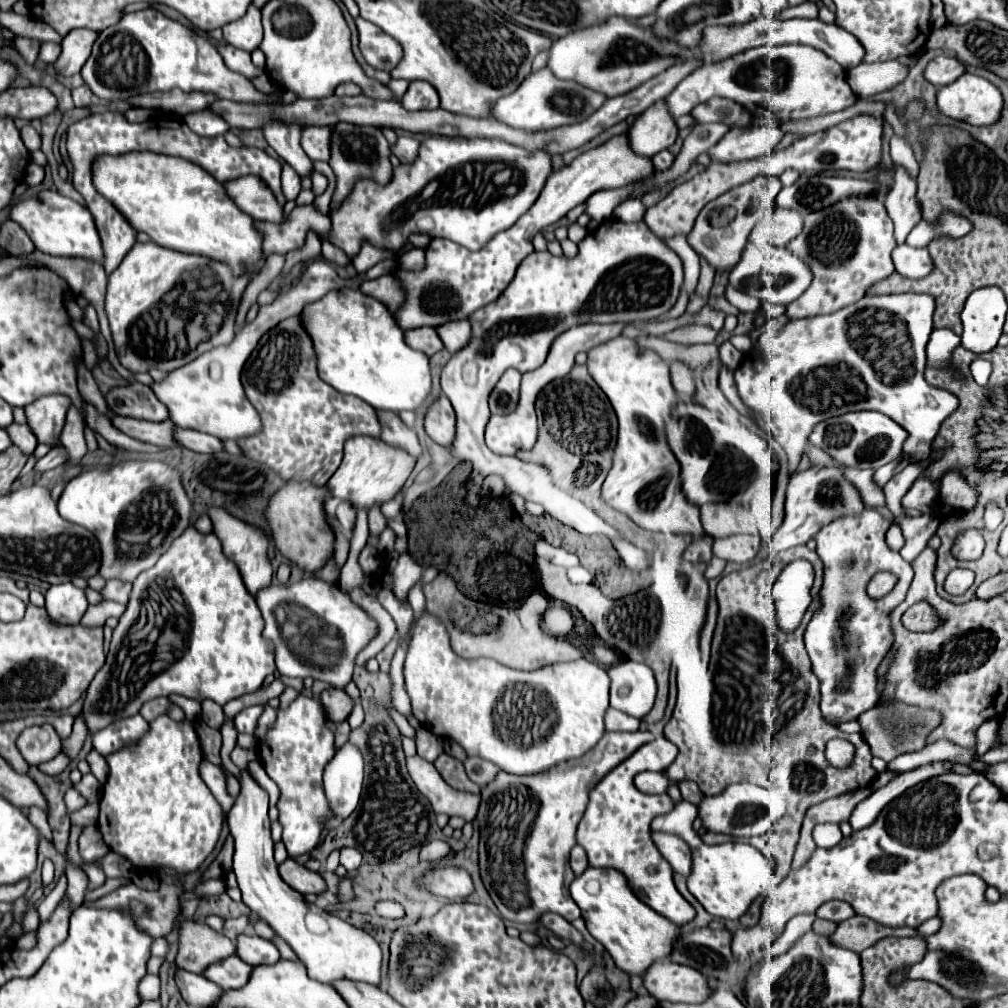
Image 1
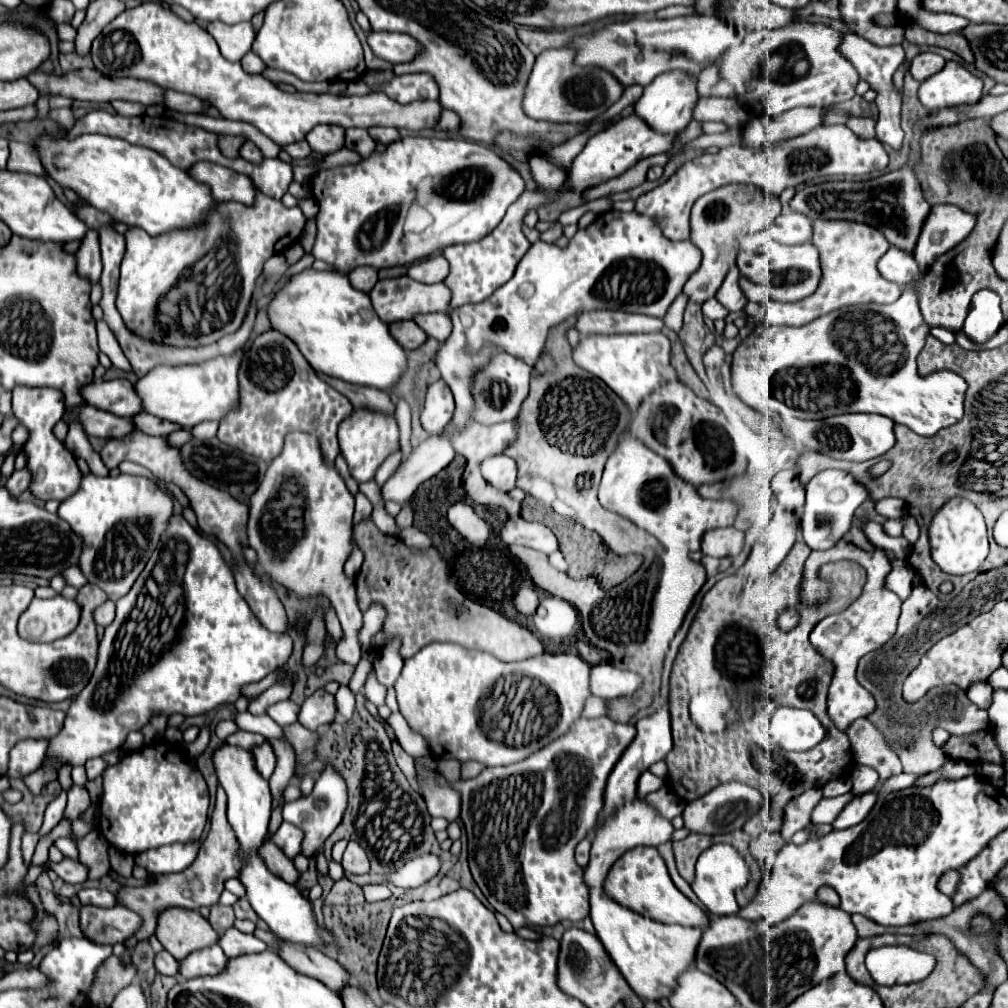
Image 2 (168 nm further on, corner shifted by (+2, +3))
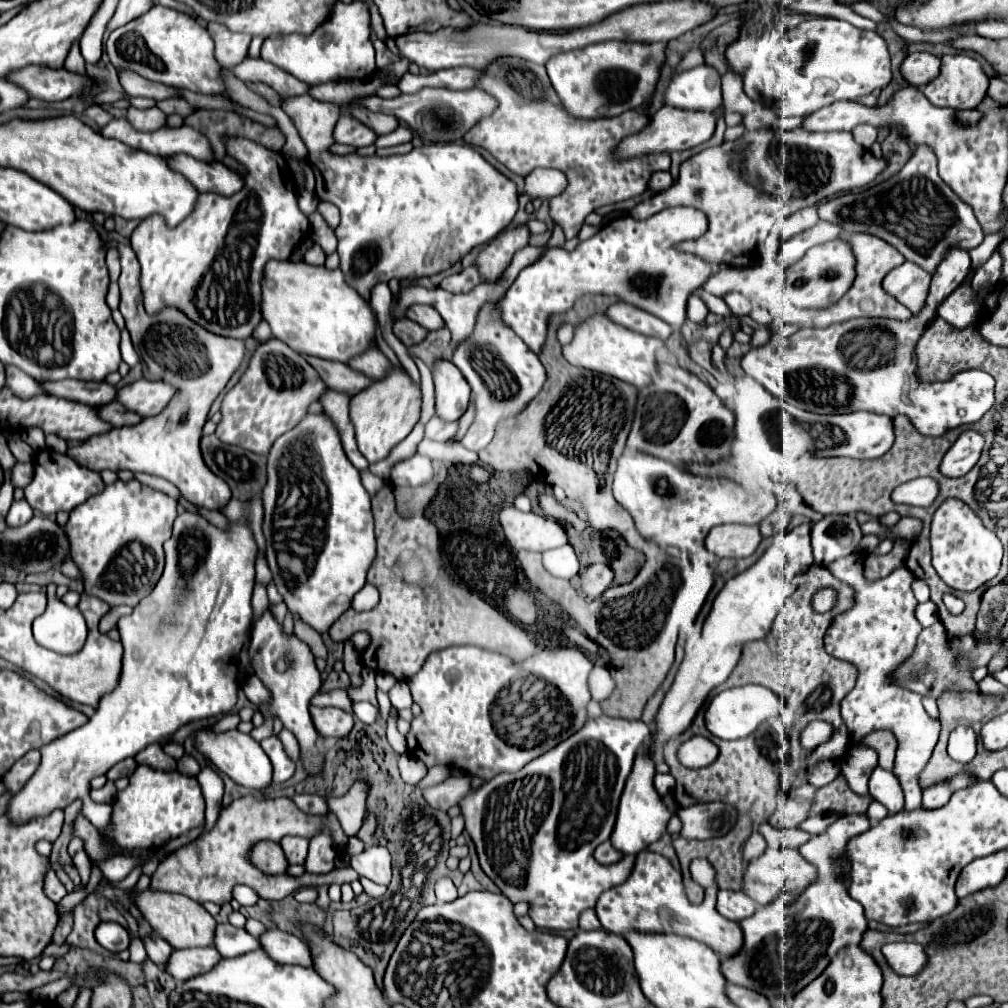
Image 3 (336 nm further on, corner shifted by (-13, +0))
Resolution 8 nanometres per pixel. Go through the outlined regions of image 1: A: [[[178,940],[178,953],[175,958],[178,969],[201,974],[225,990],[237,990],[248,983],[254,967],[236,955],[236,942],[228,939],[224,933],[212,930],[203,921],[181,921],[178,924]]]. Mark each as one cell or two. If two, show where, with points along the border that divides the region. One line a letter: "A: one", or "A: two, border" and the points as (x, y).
A: two, border (235, 954), (229, 955), (220, 962), (210, 965), (203, 974)

